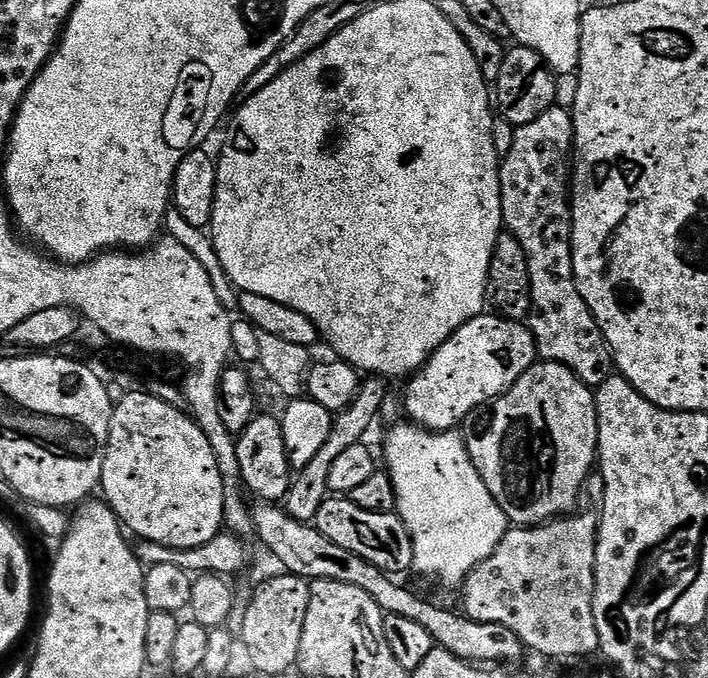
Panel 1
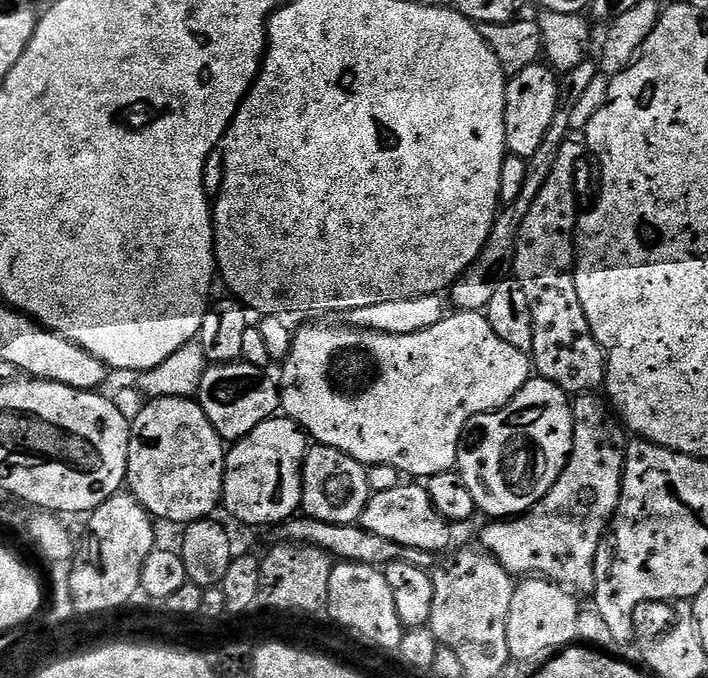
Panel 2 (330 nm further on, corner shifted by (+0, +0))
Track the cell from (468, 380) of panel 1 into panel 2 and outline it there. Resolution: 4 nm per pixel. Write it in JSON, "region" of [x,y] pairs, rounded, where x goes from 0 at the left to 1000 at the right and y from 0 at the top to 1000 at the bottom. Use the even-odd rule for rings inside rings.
{"region":[[[648,457],[629,466],[624,475],[619,475],[619,481],[607,481],[607,487],[590,487],[590,493],[540,493],[521,484],[496,484],[490,475],[435,478],[424,485],[419,482],[412,499],[412,515],[398,534],[397,543],[401,544],[393,549],[393,565],[400,612],[414,619],[417,625],[422,625],[446,655],[459,655],[483,664],[483,670],[500,676],[516,687],[554,687],[576,705],[603,705],[640,695],[644,690],[650,647],[658,622],[664,622],[664,617],[675,611],[701,608],[709,599],[719,596],[726,581],[732,581],[732,575],[737,575],[737,569],[743,569],[754,555],[754,537],[747,521],[726,516],[720,504],[709,504],[709,499],[698,493],[698,481],[692,481],[684,460]]]}

